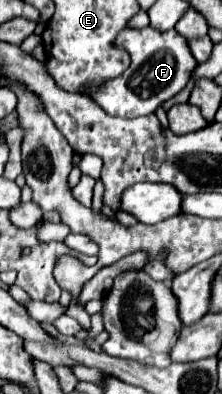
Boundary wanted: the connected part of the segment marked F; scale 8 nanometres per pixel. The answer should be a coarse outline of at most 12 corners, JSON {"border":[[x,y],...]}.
{"border":[[151,26],[115,43],[131,66],[89,94],[111,116],[153,114],[197,66],[185,38]]}

